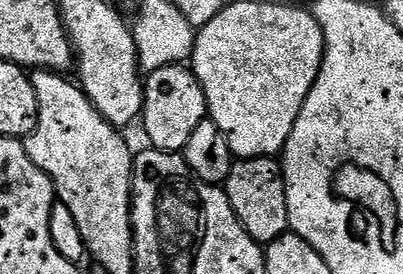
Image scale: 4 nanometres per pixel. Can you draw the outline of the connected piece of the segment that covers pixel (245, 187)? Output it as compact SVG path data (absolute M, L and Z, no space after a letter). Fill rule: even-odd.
M275 157L241 158L233 161L226 189L238 220L256 242L270 243L288 230L284 172L281 163Z

